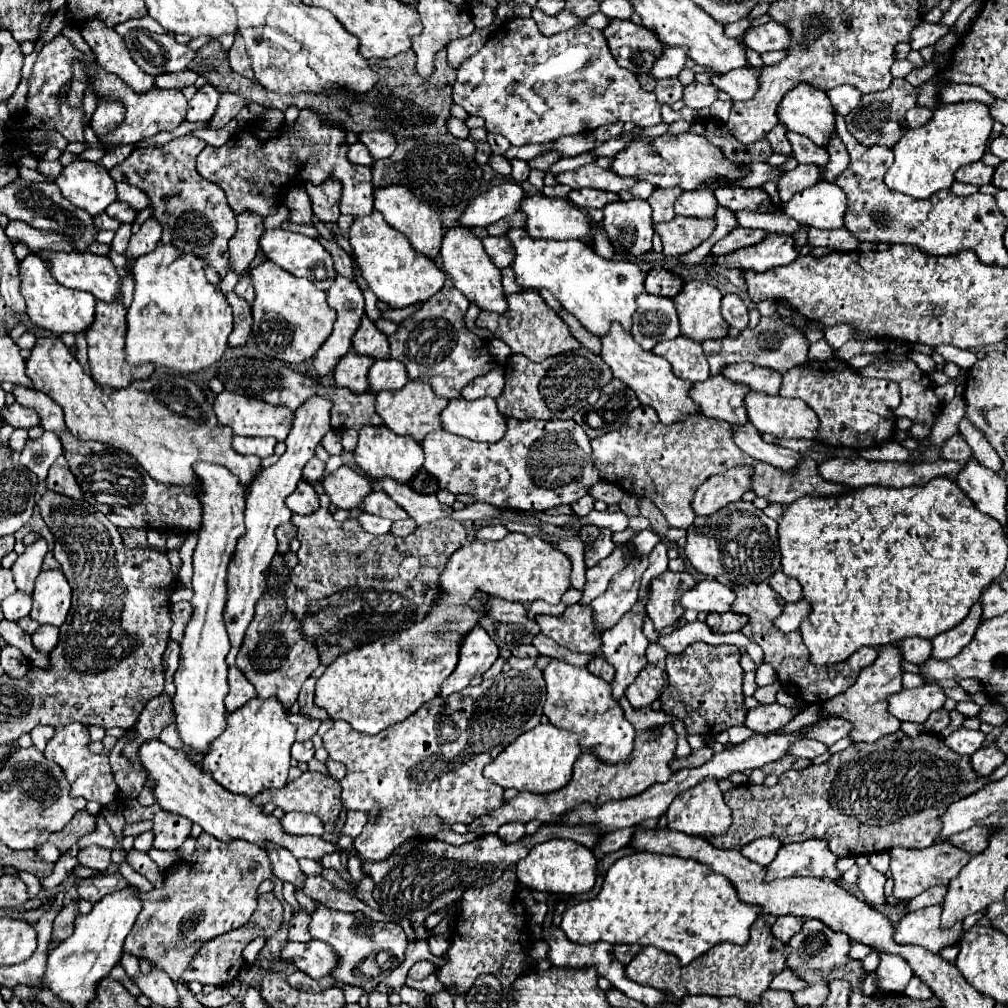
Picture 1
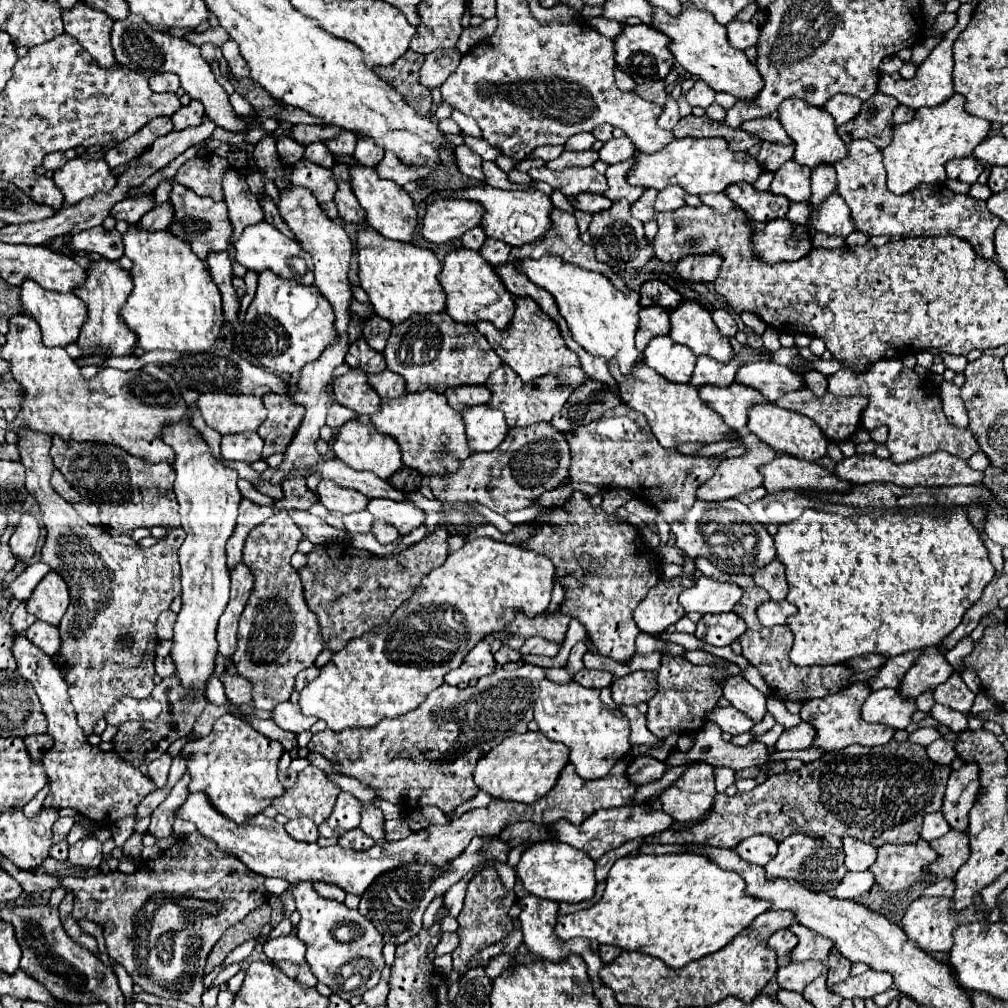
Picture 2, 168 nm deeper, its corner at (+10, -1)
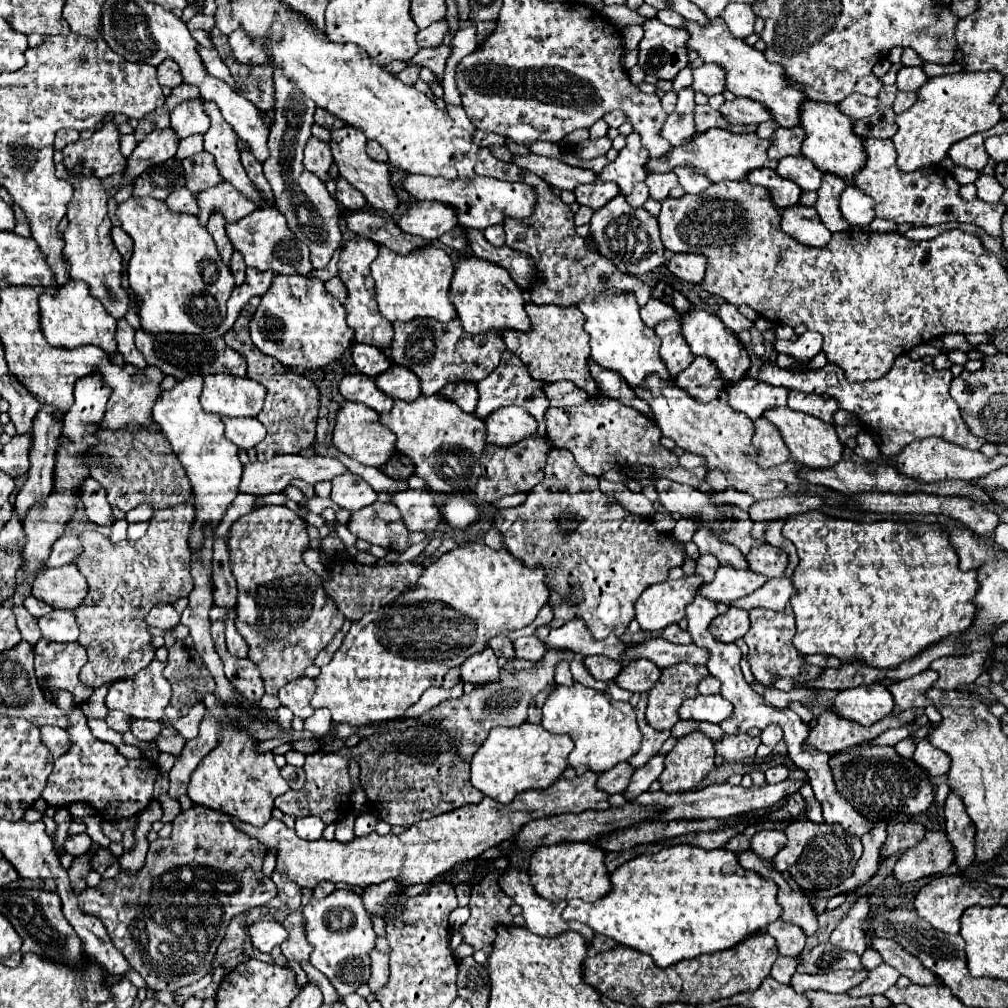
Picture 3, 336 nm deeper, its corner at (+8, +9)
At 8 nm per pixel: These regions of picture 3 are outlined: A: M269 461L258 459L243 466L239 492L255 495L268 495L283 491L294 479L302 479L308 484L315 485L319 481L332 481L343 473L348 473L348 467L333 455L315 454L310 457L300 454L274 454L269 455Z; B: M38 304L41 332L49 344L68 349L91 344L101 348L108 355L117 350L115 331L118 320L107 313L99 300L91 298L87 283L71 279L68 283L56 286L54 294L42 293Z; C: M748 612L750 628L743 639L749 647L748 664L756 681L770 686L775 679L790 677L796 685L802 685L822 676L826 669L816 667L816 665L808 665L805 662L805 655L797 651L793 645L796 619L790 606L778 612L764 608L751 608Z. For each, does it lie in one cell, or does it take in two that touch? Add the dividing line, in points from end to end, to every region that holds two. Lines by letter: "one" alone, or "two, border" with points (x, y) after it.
A: one
B: one
C: one

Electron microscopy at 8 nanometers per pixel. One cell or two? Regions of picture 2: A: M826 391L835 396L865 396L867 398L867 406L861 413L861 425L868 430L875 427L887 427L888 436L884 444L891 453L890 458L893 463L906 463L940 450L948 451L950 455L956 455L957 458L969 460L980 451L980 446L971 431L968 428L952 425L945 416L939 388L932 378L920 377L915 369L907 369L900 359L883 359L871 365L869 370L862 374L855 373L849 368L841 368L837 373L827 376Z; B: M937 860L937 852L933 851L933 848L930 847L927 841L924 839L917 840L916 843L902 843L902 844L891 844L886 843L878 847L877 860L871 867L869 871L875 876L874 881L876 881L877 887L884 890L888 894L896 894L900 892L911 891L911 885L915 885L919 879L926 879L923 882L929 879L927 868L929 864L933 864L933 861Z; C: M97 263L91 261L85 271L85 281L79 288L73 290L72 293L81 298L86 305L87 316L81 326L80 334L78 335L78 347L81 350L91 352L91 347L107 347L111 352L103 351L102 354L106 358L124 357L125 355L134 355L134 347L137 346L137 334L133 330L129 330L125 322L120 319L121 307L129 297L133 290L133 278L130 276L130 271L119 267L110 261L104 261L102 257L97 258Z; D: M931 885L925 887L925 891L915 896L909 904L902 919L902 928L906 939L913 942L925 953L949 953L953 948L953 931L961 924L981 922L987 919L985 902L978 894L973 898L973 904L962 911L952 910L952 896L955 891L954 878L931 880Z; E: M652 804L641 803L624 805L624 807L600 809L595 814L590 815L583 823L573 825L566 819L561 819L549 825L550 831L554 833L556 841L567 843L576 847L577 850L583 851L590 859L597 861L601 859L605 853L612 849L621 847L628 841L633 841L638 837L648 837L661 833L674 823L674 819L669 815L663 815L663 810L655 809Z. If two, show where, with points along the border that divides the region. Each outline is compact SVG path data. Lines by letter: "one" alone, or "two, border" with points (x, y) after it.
A: one
B: one
C: one
D: two, border (919, 894), (935, 895), (951, 898)
E: one

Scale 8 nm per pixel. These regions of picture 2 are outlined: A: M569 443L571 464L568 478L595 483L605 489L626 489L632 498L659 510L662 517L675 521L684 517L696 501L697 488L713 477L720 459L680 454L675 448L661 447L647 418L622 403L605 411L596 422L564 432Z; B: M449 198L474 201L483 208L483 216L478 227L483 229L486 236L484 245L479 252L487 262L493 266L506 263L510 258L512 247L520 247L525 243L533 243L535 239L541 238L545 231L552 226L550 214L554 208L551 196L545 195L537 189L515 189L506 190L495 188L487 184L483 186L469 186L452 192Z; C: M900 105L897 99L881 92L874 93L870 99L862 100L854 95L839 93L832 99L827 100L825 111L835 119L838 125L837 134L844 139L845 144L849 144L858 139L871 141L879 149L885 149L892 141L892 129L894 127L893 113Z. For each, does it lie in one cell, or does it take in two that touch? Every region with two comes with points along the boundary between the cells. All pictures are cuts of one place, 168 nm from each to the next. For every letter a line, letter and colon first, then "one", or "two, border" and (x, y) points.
A: one
B: two, border (486, 238), (493, 237), (512, 246)
C: two, border (863, 100), (859, 112), (851, 120), (838, 126)

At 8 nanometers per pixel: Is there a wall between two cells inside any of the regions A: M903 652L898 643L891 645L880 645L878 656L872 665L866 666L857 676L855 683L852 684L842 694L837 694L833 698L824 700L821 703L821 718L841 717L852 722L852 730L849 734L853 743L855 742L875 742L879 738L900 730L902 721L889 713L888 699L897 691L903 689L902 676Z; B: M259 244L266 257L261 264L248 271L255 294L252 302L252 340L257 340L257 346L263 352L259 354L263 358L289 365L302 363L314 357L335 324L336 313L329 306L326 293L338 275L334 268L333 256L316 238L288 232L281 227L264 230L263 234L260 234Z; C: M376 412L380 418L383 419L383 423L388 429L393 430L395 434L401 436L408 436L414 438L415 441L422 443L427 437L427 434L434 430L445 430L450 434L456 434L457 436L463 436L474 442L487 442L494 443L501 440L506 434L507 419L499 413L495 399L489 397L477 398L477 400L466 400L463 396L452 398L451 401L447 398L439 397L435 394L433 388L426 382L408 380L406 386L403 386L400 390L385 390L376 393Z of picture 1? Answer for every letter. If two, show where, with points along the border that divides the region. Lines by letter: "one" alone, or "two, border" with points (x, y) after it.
A: one
B: two, border (265, 258), (270, 259), (294, 275), (306, 277), (325, 293)
C: two, border (449, 400), (439, 414), (441, 428)

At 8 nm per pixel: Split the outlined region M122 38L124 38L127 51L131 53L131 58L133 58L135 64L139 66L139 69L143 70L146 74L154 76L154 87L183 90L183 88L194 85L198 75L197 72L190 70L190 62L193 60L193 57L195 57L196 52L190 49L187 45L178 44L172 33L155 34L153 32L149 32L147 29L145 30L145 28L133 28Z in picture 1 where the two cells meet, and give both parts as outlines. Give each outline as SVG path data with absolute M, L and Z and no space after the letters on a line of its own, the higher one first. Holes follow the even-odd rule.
M133 28L122 38L135 64L151 76L188 70L196 55L187 45L178 44L172 33L155 34L145 28Z
M190 69L181 72L166 72L165 74L154 76L154 87L183 90L183 88L193 86L197 76L197 72Z

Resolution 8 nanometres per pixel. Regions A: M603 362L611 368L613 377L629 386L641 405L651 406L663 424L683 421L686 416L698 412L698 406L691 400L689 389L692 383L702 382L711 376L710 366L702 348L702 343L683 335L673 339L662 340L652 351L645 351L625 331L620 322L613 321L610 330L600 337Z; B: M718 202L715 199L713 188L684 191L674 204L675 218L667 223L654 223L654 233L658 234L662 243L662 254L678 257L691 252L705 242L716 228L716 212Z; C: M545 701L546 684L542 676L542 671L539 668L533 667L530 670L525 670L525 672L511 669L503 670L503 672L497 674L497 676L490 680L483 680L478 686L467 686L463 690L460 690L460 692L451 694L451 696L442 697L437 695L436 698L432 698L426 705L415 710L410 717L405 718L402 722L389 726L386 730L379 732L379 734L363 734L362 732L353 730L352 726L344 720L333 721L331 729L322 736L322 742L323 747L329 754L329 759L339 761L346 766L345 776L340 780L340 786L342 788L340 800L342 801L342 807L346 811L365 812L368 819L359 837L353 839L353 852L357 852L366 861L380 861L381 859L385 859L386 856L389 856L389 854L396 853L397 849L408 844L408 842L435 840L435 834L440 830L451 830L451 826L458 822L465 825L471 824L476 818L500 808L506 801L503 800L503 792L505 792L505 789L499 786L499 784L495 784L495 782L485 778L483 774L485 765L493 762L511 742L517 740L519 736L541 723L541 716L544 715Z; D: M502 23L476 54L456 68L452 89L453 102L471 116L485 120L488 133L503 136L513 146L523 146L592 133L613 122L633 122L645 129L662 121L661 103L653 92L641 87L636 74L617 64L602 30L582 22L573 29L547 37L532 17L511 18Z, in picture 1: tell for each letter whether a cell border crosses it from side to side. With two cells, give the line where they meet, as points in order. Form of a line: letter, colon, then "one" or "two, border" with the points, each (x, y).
A: two, border (652, 352), (664, 357), (677, 375), (691, 383)
B: two, border (675, 215), (709, 218), (715, 221)
C: one
D: one

